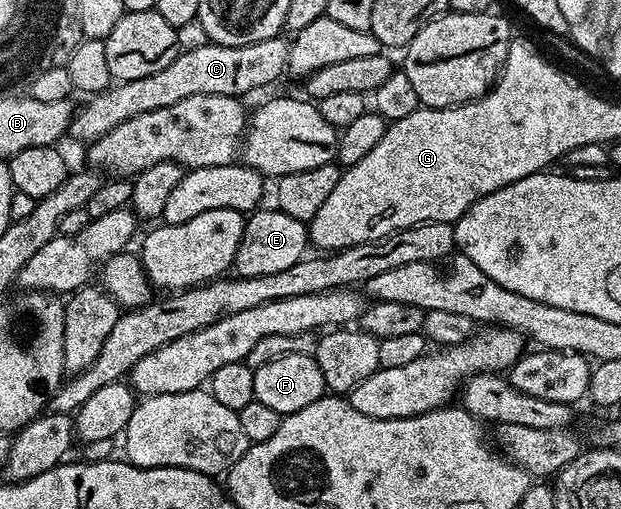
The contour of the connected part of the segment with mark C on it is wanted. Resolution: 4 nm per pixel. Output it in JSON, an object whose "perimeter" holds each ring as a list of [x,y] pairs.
{"perimeter":[[[276,35],[267,41],[255,41],[251,45],[219,45],[212,41],[207,41],[201,47],[193,47],[189,51],[181,51],[167,65],[167,69],[159,69],[159,73],[151,73],[151,77],[139,77],[135,81],[117,83],[110,85],[106,91],[101,91],[98,95],[90,95],[84,100],[85,104],[80,104],[73,116],[71,124],[71,135],[77,139],[92,141],[99,139],[105,134],[119,126],[121,122],[129,118],[138,117],[141,113],[150,113],[151,110],[164,109],[171,106],[185,97],[192,97],[195,94],[219,93],[220,95],[236,95],[246,97],[252,91],[257,91],[260,87],[269,87],[282,74],[286,74],[289,66],[289,44],[288,38]]]}

